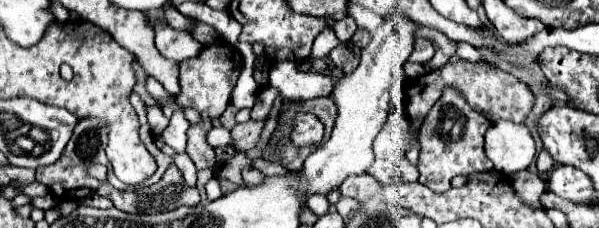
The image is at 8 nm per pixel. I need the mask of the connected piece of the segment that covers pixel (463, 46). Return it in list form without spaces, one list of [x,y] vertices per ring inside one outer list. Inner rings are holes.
[[[456,42],[456,54],[460,58],[464,58],[464,60],[470,60],[470,62],[482,60],[480,54],[478,54],[478,50],[472,44],[468,44],[468,42]]]

